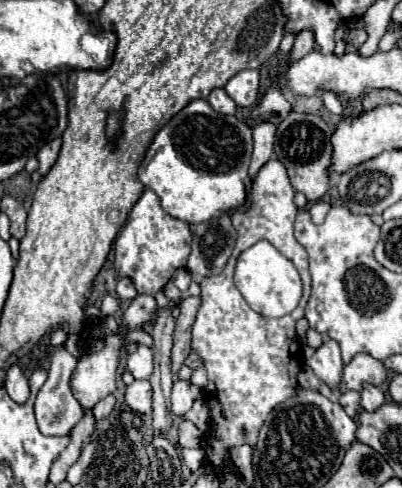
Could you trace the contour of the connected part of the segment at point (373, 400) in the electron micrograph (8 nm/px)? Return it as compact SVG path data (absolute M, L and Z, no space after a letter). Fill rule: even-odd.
M373 384L363 386L363 390L361 390L361 406L367 412L377 410L383 402L385 402L385 394L383 394L383 390L379 386L373 386Z

